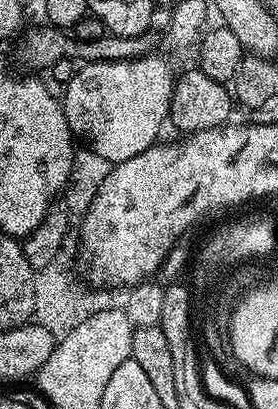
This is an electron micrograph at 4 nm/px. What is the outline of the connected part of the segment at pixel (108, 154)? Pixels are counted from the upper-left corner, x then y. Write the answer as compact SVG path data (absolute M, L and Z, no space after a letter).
M158 52L140 58L122 59L119 62L88 62L75 69L70 81L65 83L66 98L61 99L62 110L68 120L68 128L75 139L87 142L103 162L123 162L140 156L140 152L159 141L162 125L167 125L170 116L170 101L176 81L176 70Z

